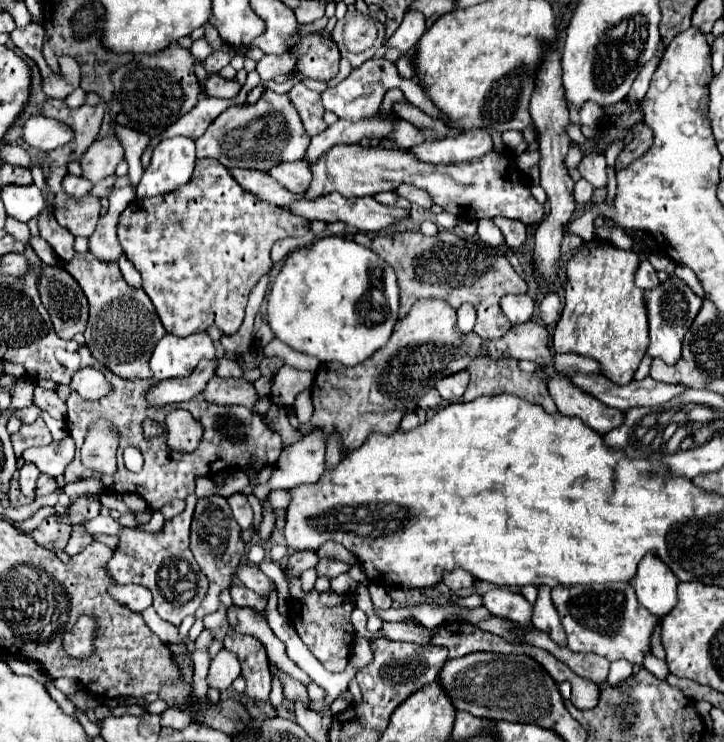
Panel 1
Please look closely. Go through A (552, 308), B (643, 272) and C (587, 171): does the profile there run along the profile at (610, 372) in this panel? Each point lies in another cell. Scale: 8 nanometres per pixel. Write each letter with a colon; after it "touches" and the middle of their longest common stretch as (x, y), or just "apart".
A: touches (561, 309)
B: touches (633, 278)
C: apart

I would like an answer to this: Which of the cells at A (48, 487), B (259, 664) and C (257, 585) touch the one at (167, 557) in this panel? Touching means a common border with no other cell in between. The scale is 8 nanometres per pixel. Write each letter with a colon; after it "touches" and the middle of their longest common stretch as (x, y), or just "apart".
A: apart
B: apart
C: apart

